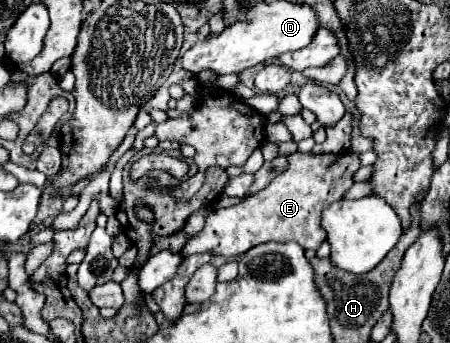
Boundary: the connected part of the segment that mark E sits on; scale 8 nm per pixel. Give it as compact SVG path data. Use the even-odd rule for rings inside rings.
M290 153L288 167L272 179L268 187L246 197L234 207L216 209L208 215L204 229L190 237L184 245L184 257L212 251L214 255L236 257L248 249L268 241L296 241L304 249L318 249L326 239L320 229L322 209L332 201L342 199L354 185L354 173L360 169L360 155L342 153Z

